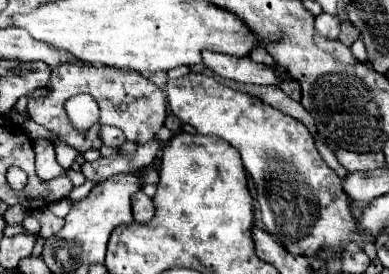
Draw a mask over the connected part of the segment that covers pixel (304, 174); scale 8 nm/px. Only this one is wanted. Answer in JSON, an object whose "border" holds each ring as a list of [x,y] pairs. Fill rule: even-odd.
{"border":[[[194,72],[178,80],[168,80],[166,98],[168,98],[170,110],[182,122],[192,124],[198,134],[218,136],[240,152],[244,168],[256,188],[256,200],[262,212],[262,222],[266,230],[288,252],[302,254],[302,256],[314,256],[318,250],[322,250],[322,246],[338,246],[338,242],[342,242],[342,238],[346,238],[346,234],[354,230],[354,218],[350,214],[348,198],[342,190],[342,178],[320,158],[314,146],[312,134],[300,120],[288,114],[282,114],[280,110],[264,104],[262,100],[252,98],[250,94],[232,90],[216,82],[210,76],[194,74]]]}

